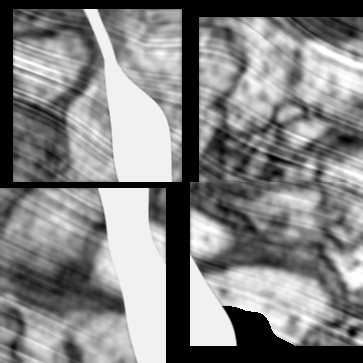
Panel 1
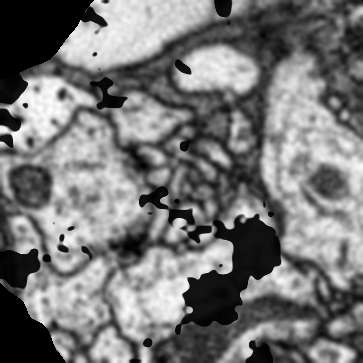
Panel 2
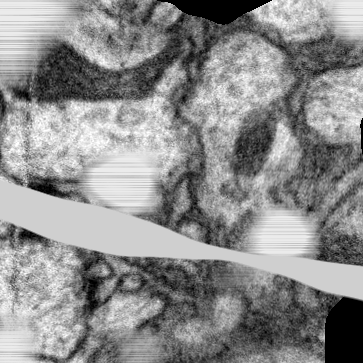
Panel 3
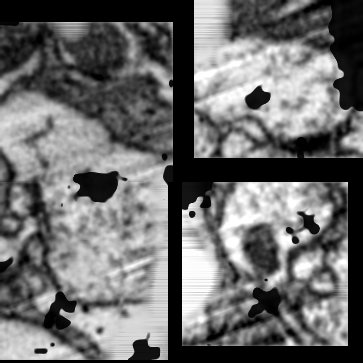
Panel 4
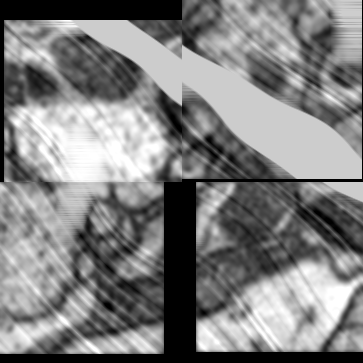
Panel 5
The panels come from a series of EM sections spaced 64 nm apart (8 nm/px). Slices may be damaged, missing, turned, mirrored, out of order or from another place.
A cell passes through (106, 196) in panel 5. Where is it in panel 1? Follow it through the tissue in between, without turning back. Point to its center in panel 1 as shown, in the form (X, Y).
(303, 132)

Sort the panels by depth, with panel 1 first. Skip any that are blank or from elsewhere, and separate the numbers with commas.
1, 2, 3, 4, 5

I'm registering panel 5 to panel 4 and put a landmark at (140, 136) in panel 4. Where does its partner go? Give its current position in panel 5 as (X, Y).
(205, 302)

